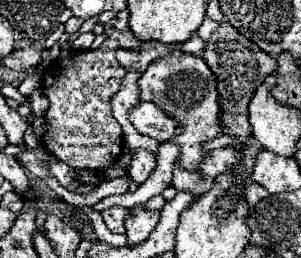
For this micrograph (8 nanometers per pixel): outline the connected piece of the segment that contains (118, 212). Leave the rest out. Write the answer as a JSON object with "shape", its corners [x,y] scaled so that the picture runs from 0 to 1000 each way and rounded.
{"shape":[[[372,798],[372,806],[359,806],[359,814],[339,822],[339,845],[346,845],[346,868],[359,876],[359,891],[392,899],[392,907],[412,907],[412,837],[419,829],[425,829],[419,806]]]}

